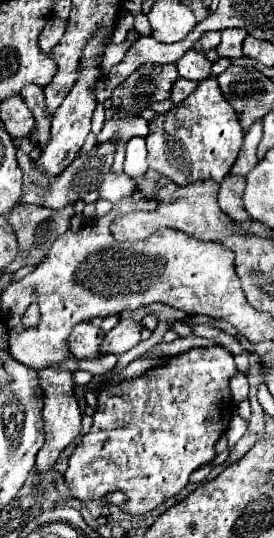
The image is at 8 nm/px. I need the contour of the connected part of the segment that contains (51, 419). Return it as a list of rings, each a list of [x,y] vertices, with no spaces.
[[[41,369],[39,371],[39,379],[41,379],[41,387],[45,391],[45,401],[43,406],[43,421],[45,442],[43,449],[37,453],[37,469],[43,473],[47,471],[59,457],[59,453],[69,445],[73,443],[77,437],[79,437],[79,431],[81,431],[81,409],[77,405],[77,399],[75,399],[75,381],[73,381],[73,371],[67,371],[67,369]]]

